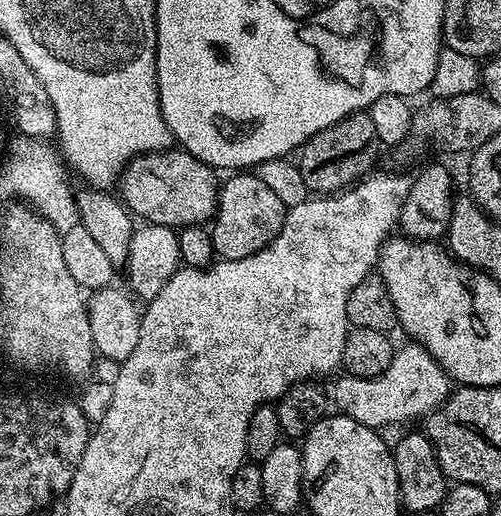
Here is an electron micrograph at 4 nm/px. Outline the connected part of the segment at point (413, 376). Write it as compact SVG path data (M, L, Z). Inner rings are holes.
M407 344L393 352L390 367L374 378L343 374L344 377L335 383L332 393L330 389L333 408L375 429L383 429L386 425L402 423L422 415L426 417L441 408L452 391L448 374L420 345Z

